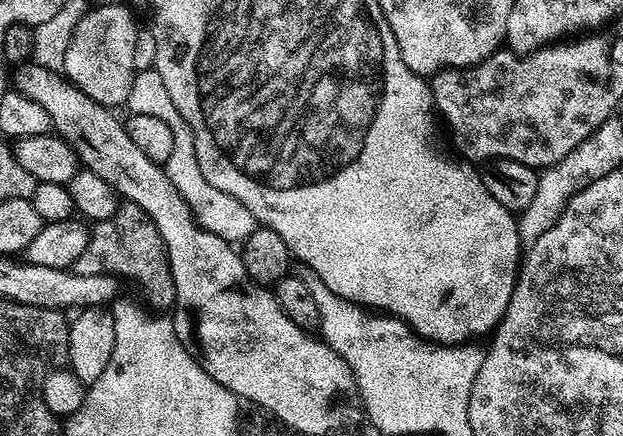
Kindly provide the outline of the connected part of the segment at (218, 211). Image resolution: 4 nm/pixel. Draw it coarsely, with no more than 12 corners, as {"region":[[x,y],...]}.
{"region":[[156,68],[134,73],[125,106],[175,141],[163,163],[198,226],[234,244],[257,218],[207,184],[195,142]]}

